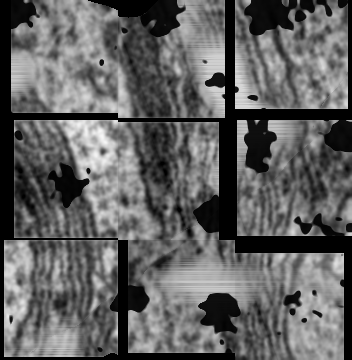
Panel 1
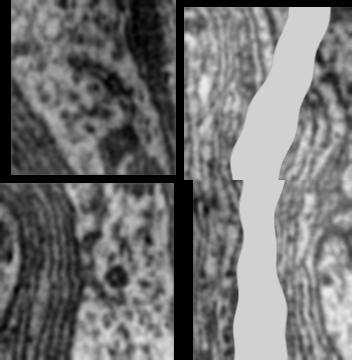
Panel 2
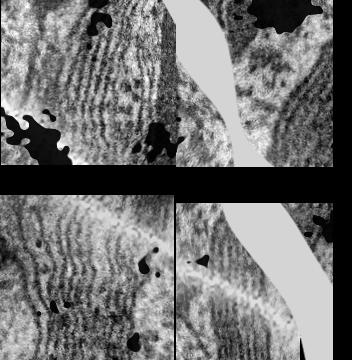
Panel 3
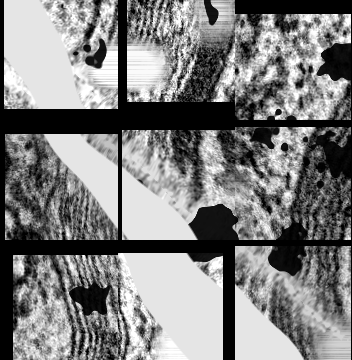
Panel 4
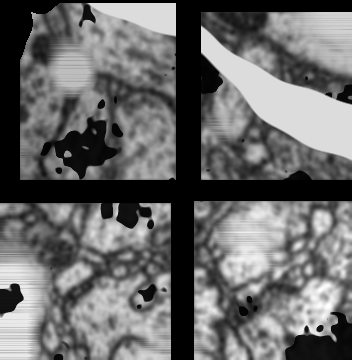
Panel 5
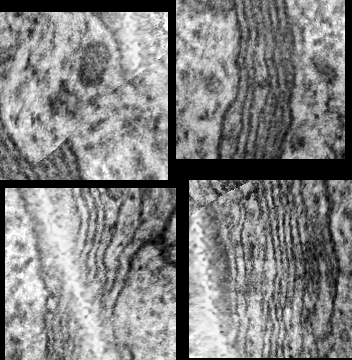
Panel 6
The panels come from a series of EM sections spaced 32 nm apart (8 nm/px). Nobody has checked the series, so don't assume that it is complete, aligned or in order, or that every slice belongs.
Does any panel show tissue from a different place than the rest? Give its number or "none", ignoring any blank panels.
5

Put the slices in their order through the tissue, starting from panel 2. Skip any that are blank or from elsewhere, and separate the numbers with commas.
2, 4, 1, 6, 3

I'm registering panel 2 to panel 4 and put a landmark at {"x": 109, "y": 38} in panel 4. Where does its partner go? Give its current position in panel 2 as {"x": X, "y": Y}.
{"x": 258, "y": 53}

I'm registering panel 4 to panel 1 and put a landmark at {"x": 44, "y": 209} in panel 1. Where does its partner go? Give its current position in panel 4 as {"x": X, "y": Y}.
{"x": 332, "y": 205}

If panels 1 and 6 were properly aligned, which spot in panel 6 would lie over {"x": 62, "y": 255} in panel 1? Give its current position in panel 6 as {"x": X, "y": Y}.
{"x": 263, "y": 38}

